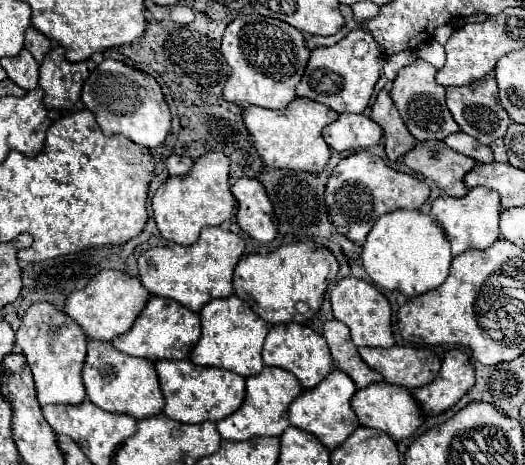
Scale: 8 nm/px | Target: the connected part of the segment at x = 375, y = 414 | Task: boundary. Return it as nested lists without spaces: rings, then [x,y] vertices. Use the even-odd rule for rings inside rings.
[[[386,381],[358,389],[352,397],[352,409],[356,411],[360,425],[380,429],[380,431],[388,433],[394,441],[402,441],[402,439],[410,437],[422,425],[422,411],[420,411],[420,405],[416,403],[414,395],[408,389],[404,389],[402,385],[390,385]]]

